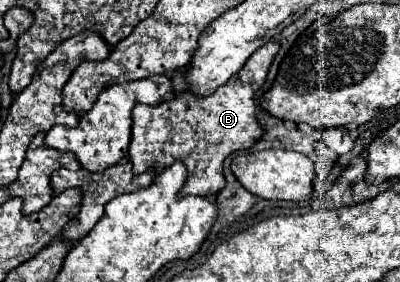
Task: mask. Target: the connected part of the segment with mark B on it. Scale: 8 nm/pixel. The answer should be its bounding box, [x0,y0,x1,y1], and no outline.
[127,42,277,196]

